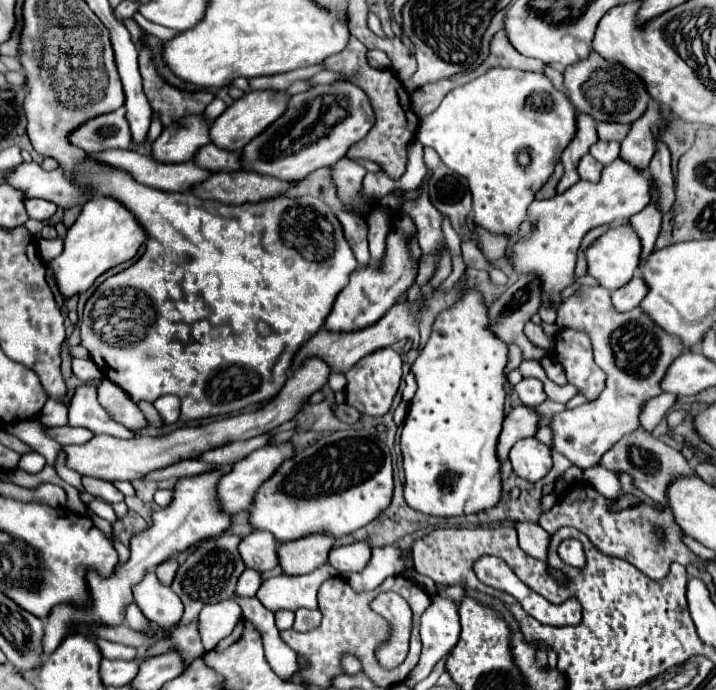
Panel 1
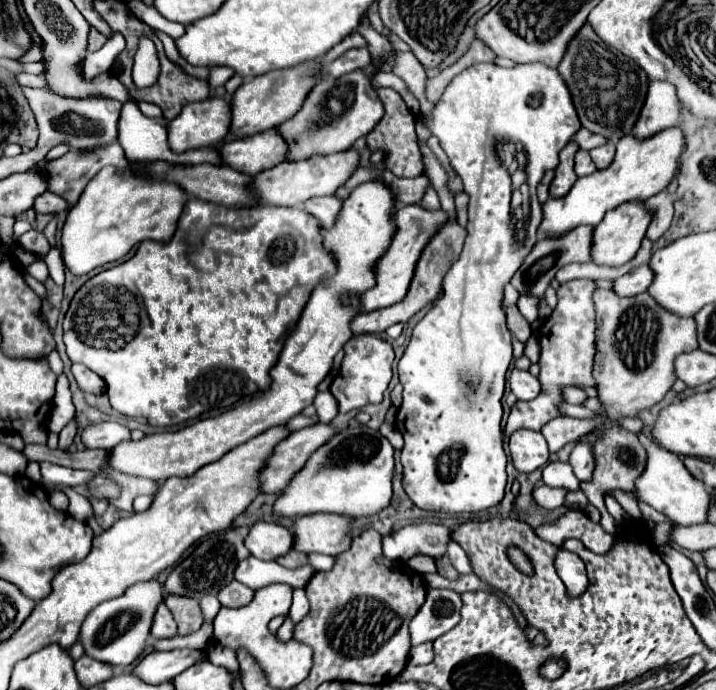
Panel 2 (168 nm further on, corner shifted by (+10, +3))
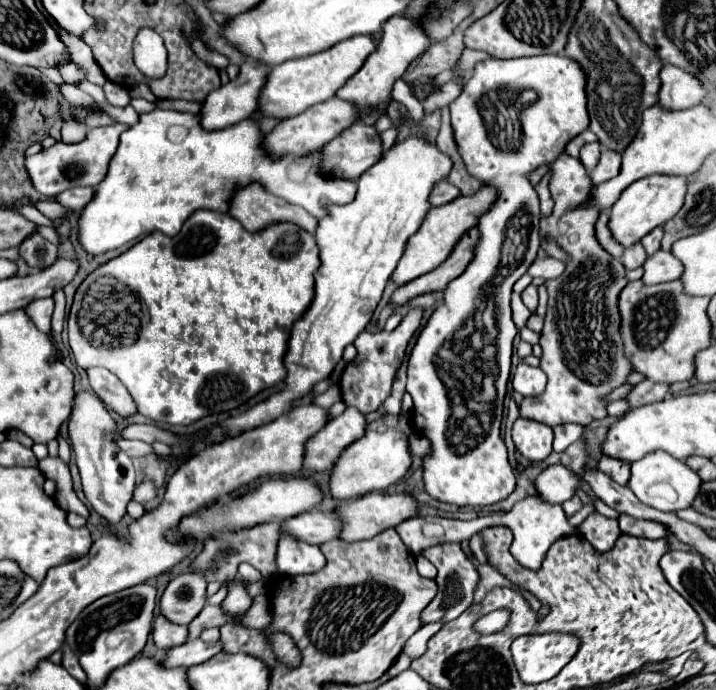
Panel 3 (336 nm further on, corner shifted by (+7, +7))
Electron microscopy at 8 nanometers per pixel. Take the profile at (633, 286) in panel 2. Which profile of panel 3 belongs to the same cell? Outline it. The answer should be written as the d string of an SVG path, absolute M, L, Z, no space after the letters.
M658 250L654 256L650 256L644 264L644 276L642 280L646 284L660 284L660 282L672 282L678 280L684 272L682 262L666 250Z

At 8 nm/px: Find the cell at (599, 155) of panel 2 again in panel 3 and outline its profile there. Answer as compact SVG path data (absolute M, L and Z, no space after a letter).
M602 150L602 158L596 164L596 168L592 168L590 178L594 184L598 182L606 182L610 178L614 178L620 172L620 164L622 164L622 156L618 152L612 150Z

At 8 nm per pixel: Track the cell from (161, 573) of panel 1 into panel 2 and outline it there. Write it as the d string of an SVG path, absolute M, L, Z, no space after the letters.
M147 580L131 586L121 598L99 604L95 610L91 610L81 628L81 642L85 646L85 654L109 662L113 666L129 666L131 662L135 662L135 658L143 652L147 644L151 620L155 608L161 602L163 602L161 584L157 580Z

